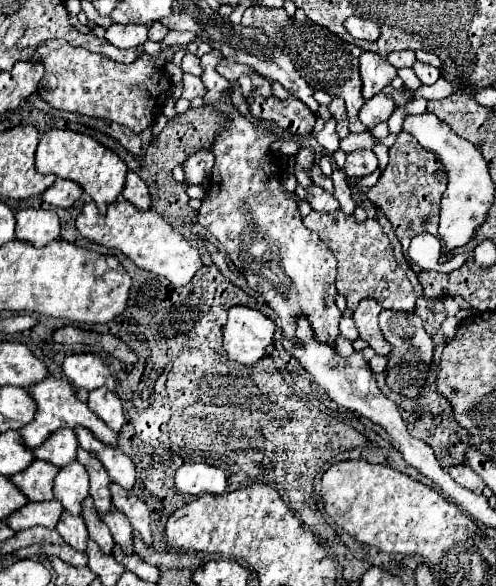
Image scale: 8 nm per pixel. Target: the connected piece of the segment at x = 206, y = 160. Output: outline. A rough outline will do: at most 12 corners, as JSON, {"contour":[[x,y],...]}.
{"contour":[[201,150],[183,162],[185,182],[203,184],[211,176],[213,154]]}

